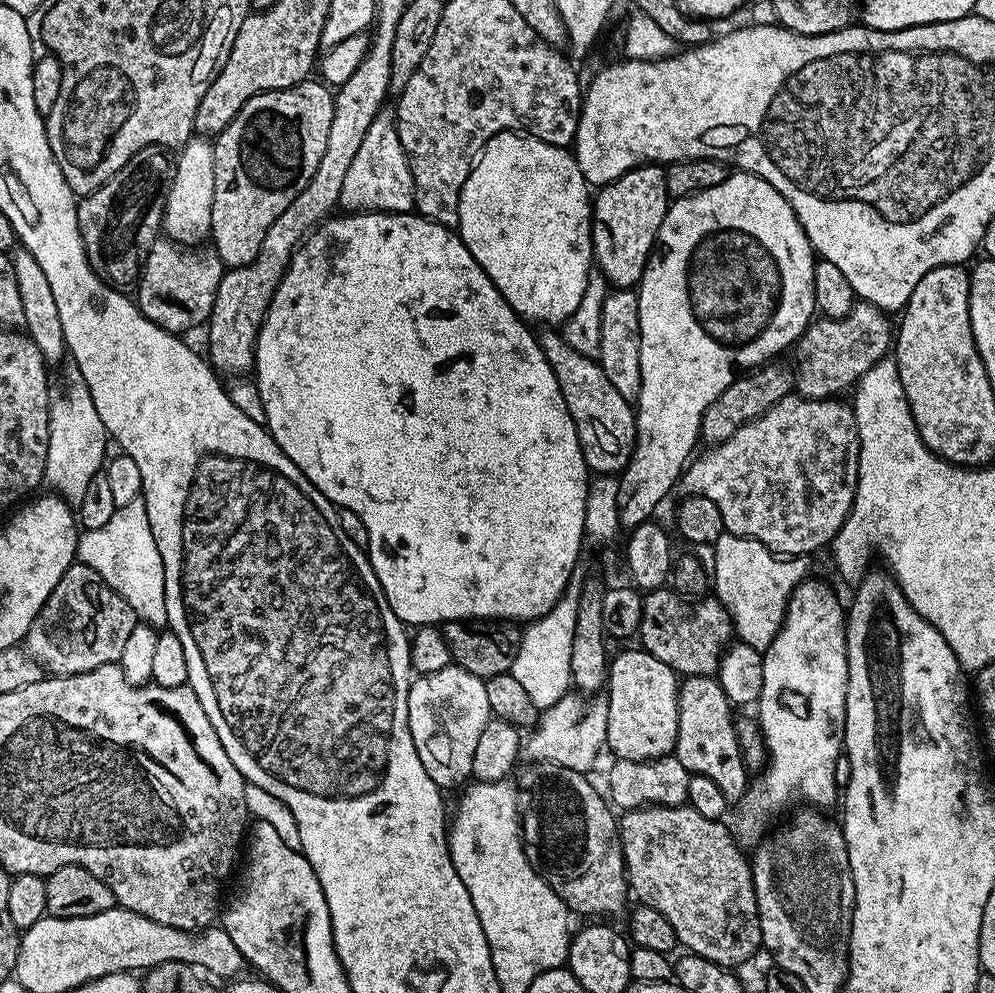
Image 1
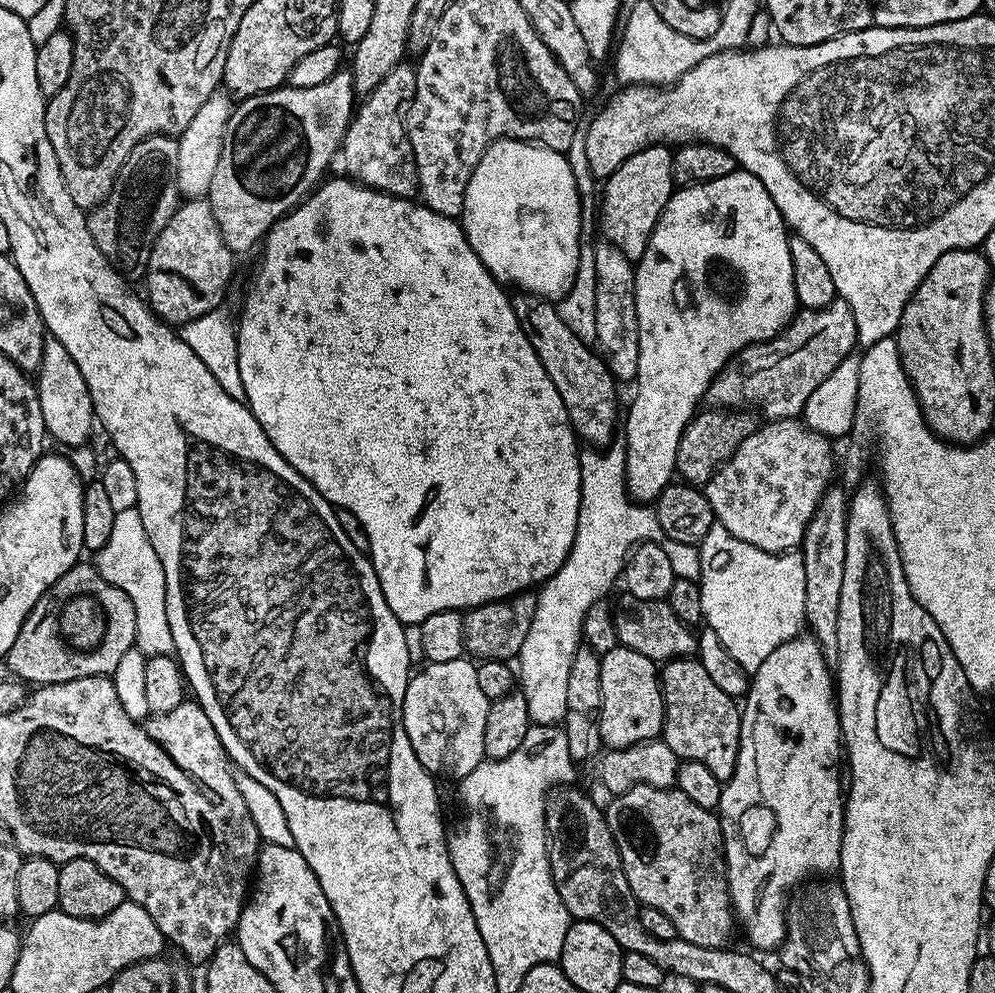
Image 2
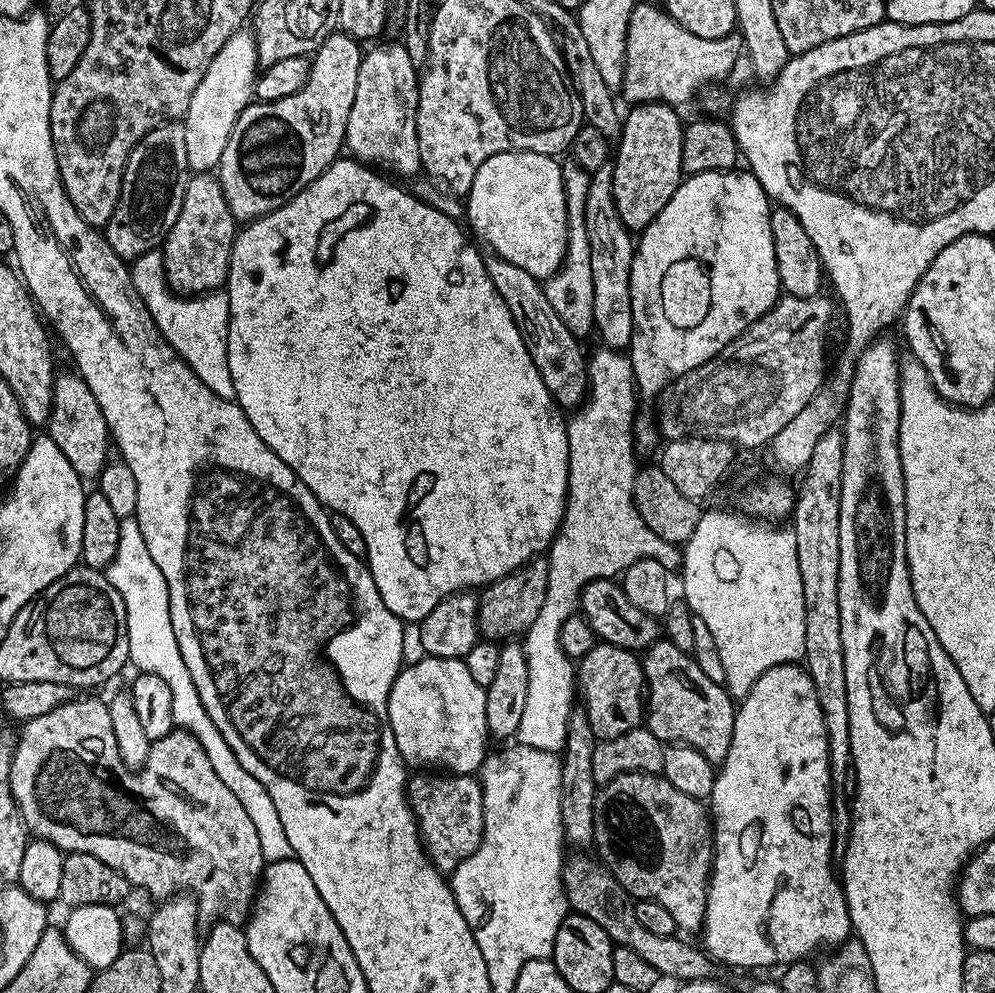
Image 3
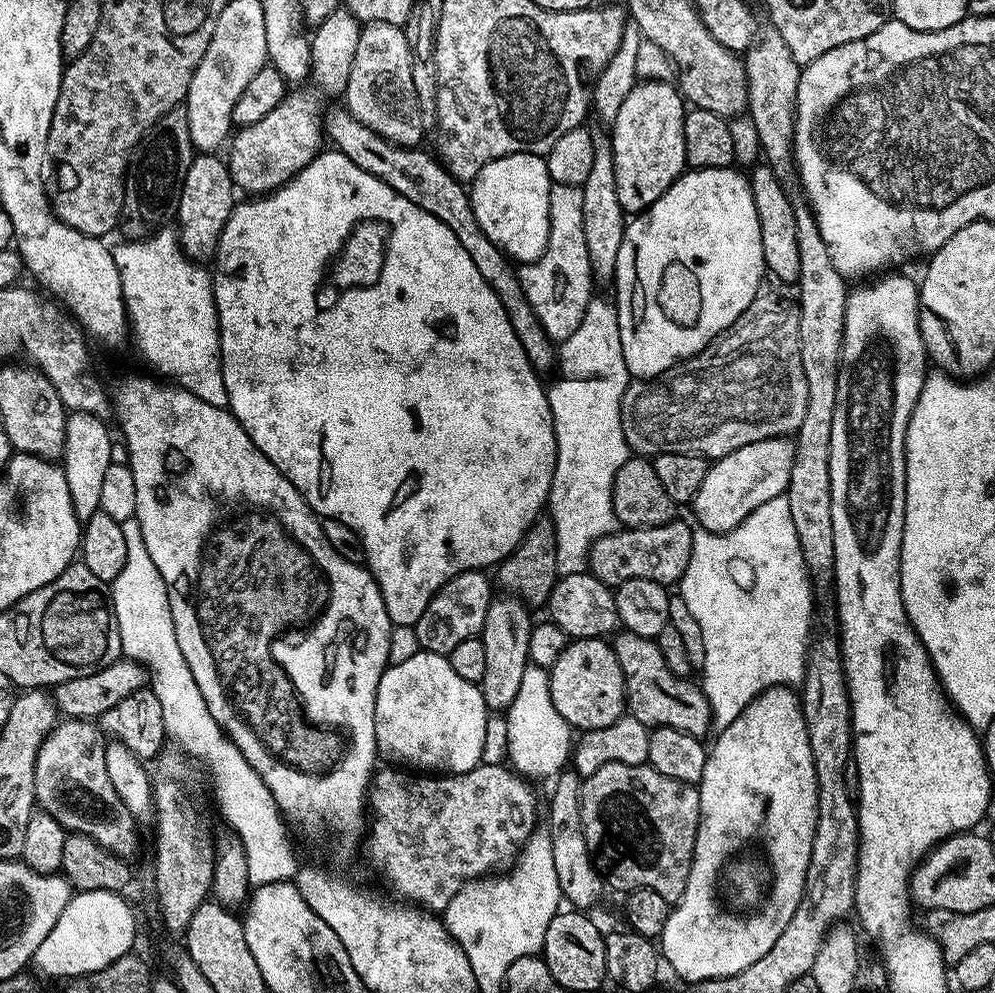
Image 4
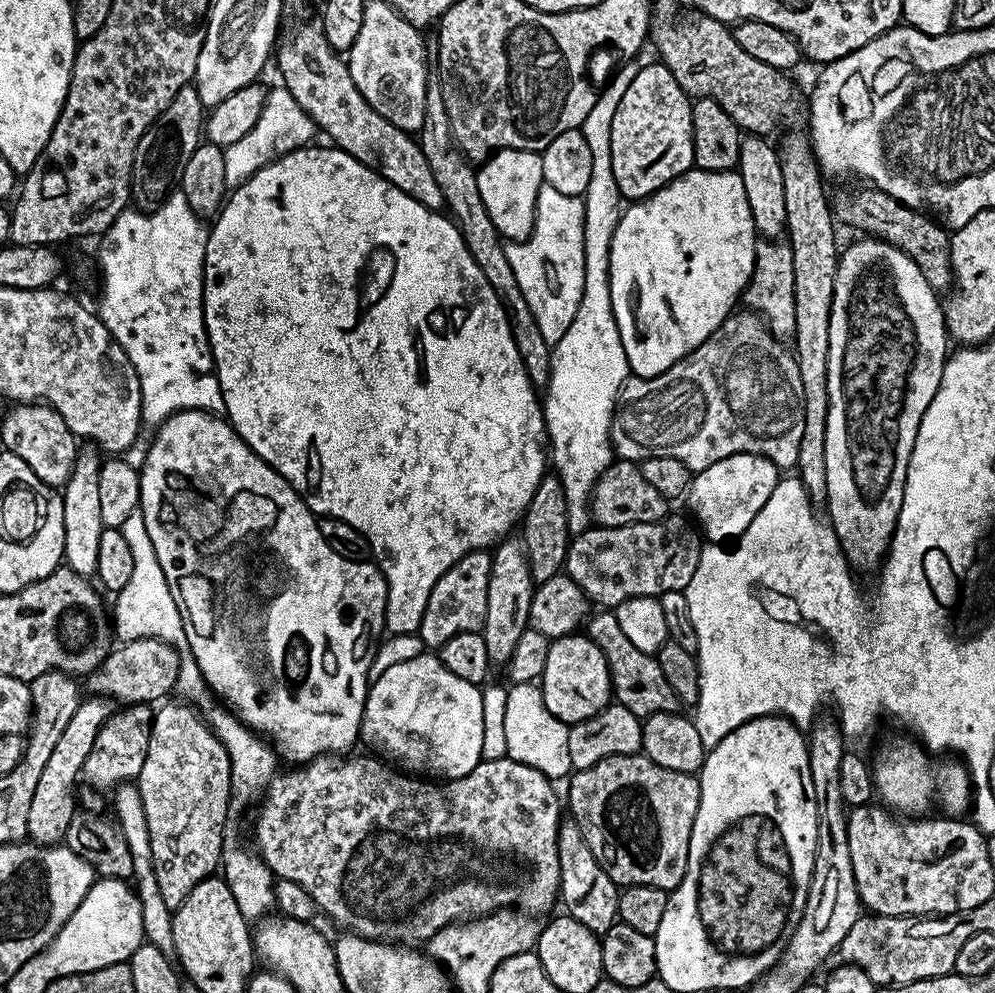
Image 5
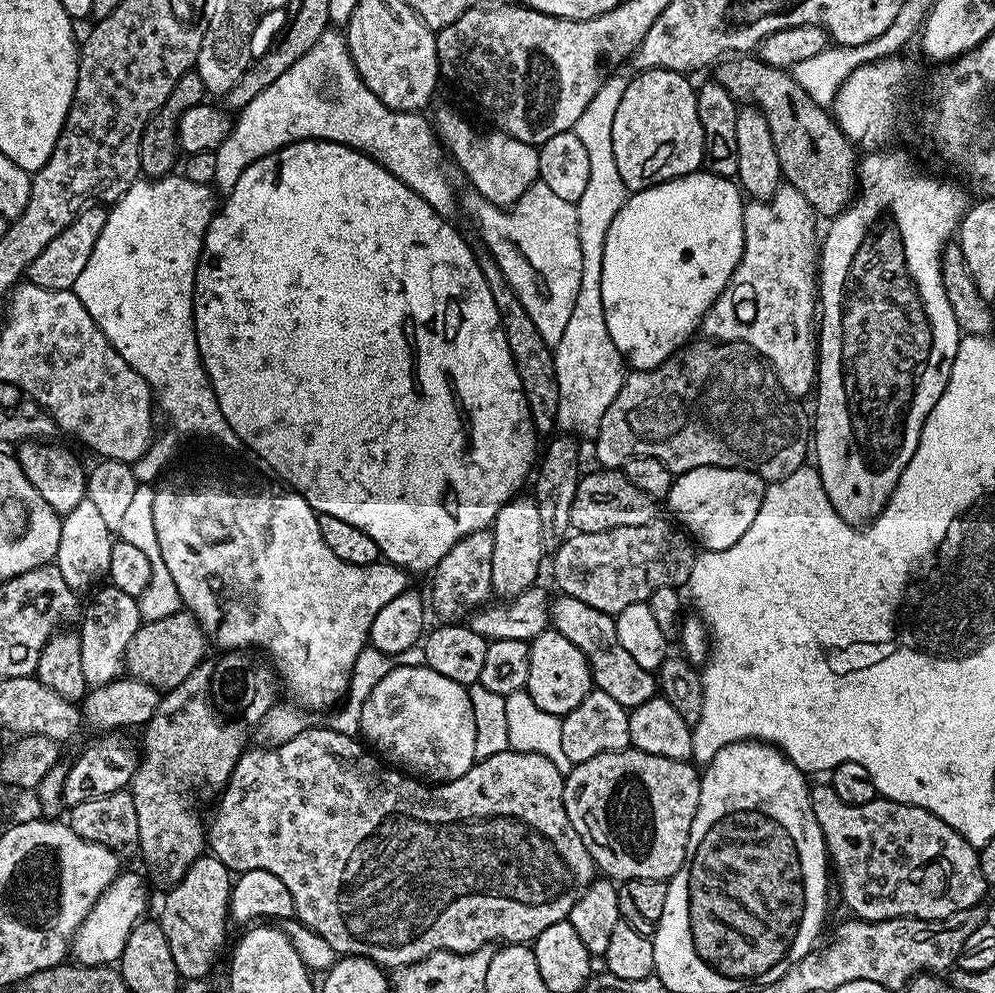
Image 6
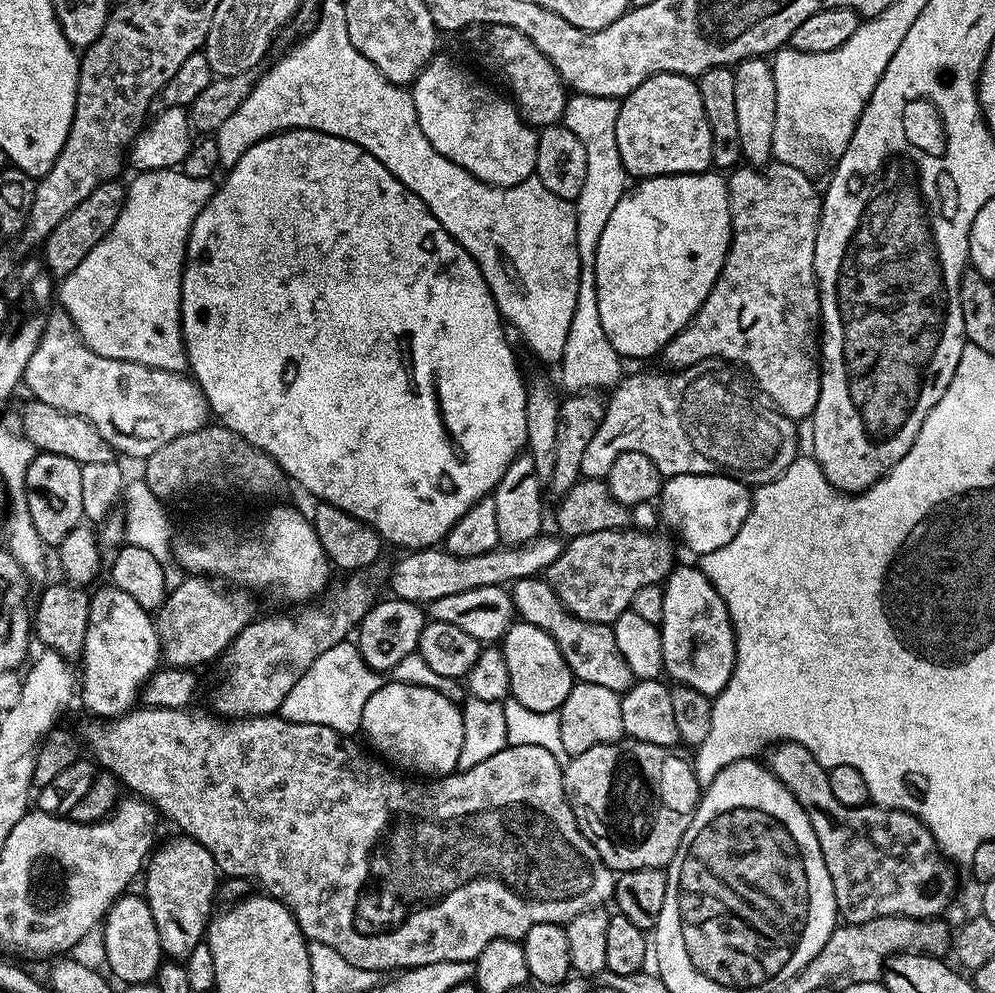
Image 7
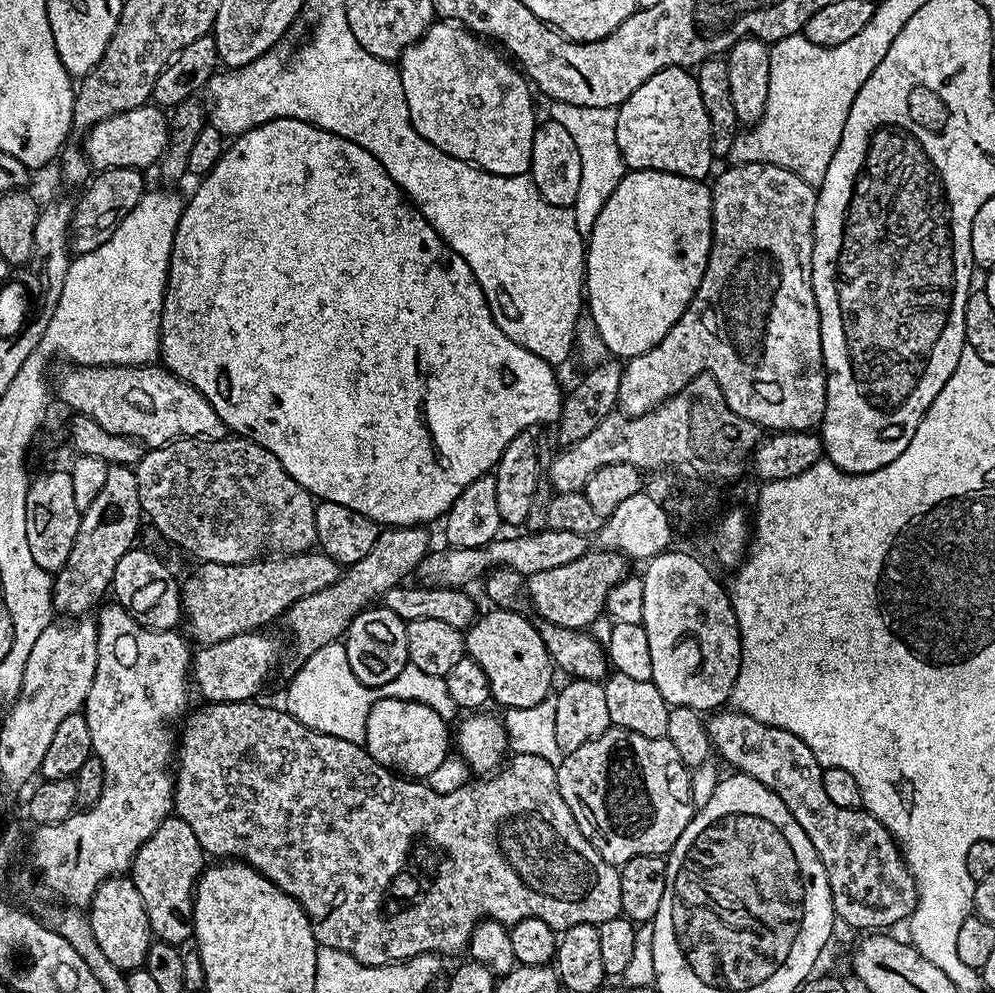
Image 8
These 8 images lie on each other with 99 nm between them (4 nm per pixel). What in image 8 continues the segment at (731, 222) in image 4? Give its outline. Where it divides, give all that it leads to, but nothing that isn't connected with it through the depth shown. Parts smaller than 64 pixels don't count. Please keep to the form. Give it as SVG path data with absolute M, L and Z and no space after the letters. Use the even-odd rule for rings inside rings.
M645 168L625 171L586 240L586 312L613 357L642 354L670 334L702 282L711 249L712 190L704 180Z

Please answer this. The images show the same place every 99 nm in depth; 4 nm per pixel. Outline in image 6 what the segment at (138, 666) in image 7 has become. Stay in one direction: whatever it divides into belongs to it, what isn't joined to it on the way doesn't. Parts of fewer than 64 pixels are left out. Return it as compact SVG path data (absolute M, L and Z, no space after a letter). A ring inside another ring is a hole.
M111 586L98 589L93 594L92 601L85 608L83 605L82 619L79 621L78 631L80 634L80 645L82 646L82 674L86 674L86 682L89 686L108 684L125 671L124 652L127 650L127 643L134 637L135 632L139 630L141 623L142 617L137 597Z

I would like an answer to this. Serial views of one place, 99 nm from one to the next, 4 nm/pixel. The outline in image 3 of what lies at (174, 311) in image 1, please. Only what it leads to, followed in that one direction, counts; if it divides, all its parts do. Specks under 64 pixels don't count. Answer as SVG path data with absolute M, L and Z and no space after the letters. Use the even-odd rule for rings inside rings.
M212 172L195 173L186 186L178 222L174 222L168 237L162 241L168 287L185 296L223 289L237 231L238 222L230 214L230 206L226 206L226 194L222 194L219 179Z

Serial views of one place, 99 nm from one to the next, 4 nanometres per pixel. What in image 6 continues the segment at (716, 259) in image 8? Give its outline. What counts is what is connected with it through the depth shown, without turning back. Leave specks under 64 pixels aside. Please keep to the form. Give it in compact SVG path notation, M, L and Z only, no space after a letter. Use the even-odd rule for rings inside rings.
M787 182L781 183L780 189L773 196L767 198L752 198L744 205L744 217L742 218L742 226L744 227L744 249L742 250L742 258L738 262L738 266L734 270L734 274L730 278L730 282L722 290L722 294L718 294L718 298L710 306L710 310L704 315L702 321L702 332L709 340L726 342L742 342L748 344L763 358L768 367L776 374L776 380L780 383L781 388L793 398L801 398L813 391L818 379L818 332L814 327L814 321L818 316L818 240L812 237L812 231L816 228L818 217L812 211L810 202L806 202L806 198L802 198L802 194L793 184Z

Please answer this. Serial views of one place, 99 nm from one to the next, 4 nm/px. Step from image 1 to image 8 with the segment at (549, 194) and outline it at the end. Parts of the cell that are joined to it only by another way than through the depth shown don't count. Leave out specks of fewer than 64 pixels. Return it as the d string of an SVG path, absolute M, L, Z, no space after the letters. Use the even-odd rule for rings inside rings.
M436 22L421 40L416 40L401 54L398 67L410 122L426 142L490 174L522 176L531 169L538 123L536 108L532 105L533 89L523 71L509 63L491 43L455 22Z

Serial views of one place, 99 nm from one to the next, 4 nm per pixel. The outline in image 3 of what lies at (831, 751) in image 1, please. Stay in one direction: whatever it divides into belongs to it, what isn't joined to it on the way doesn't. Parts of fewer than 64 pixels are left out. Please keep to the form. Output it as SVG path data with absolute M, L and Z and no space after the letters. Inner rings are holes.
M793 662L790 664L779 664L770 670L759 673L755 677L756 680L752 684L752 689L748 692L748 697L744 701L739 701L736 708L736 721L732 730L732 737L728 743L728 753L726 758L718 765L716 781L714 782L714 790L710 797L710 823L714 829L714 851L712 854L712 875L708 878L708 896L704 900L704 923L702 925L702 937L704 936L704 944L702 943L703 951L707 952L712 957L713 961L719 962L721 965L729 964L732 968L768 968L771 964L780 964L779 966L787 966L795 960L803 960L811 957L811 952L815 948L820 948L823 944L832 944L831 946L839 946L853 935L852 923L850 922L850 914L848 913L848 903L844 897L844 889L841 881L832 877L832 848L834 849L834 813L832 811L832 801L834 793L832 793L832 779L834 773L830 762L828 761L828 739L826 738L826 726L824 725L824 715L820 709L820 703L816 697L816 688L812 685L812 679L808 677L807 671L799 663Z

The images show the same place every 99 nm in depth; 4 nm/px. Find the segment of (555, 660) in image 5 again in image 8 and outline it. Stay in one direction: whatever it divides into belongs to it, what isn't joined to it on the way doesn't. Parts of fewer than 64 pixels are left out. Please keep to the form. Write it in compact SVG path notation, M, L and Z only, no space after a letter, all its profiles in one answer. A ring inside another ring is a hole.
M491 610L479 617L476 623L466 632L466 652L475 663L485 671L489 680L491 699L500 704L505 704L508 710L525 708L526 706L538 706L538 702L549 699L552 688L552 672L554 665L546 646L542 642L540 632L535 623L516 610Z

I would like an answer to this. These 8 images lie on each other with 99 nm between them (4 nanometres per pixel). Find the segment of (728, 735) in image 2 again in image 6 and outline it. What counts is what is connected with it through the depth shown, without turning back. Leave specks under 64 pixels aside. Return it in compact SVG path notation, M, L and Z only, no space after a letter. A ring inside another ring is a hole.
M556 594L550 600L550 624L555 632L562 634L562 638L570 638L582 654L586 654L588 665L592 671L593 685L599 691L610 694L614 702L618 702L626 709L642 706L658 692L658 676L656 672L642 670L634 657L618 642L616 617L606 614L602 610L594 610L594 606L586 606L586 602L578 602L578 598L570 598L563 594Z

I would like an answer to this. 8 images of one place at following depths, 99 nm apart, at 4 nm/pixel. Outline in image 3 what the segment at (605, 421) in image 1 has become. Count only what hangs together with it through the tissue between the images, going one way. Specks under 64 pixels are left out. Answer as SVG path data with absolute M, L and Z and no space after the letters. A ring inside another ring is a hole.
M495 254L485 255L484 265L490 282L494 282L494 290L498 290L506 306L510 306L510 318L514 318L514 326L518 326L522 342L550 394L561 409L575 409L590 388L590 376L584 373L584 364L580 361L581 341L561 322L554 306L550 306L550 298L546 298L541 281L514 266L514 262L506 262L506 258Z

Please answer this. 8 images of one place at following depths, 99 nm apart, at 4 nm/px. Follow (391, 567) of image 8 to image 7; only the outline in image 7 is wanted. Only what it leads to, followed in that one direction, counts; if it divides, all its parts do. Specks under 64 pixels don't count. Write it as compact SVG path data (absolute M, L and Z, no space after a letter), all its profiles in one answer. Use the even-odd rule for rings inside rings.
M377 562L343 579L319 602L297 607L293 616L264 616L261 620L259 617L240 631L223 655L225 680L212 696L211 711L215 715L243 718L279 713L282 702L286 702L286 694L290 694L294 682L314 666L318 654L326 654L330 646L338 646L338 642L349 639L369 610L376 607L382 596L380 584L389 583L390 568L387 563ZM248 660L252 660L252 664L248 664Z

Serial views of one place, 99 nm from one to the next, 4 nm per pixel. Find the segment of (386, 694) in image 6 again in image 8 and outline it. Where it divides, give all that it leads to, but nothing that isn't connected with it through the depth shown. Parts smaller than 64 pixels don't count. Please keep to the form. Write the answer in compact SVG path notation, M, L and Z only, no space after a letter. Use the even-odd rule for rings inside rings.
M377 700L366 718L366 738L363 747L383 768L390 768L408 778L426 778L433 774L450 756L450 724L443 720L434 709L416 701Z

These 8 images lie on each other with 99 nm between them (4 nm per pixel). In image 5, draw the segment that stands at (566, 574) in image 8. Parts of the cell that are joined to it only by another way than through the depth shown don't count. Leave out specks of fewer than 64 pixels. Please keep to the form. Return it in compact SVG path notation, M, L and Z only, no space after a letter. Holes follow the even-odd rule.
M669 514L658 522L627 524L613 528L589 526L575 533L568 546L563 571L576 582L593 605L614 610L632 596L683 592L698 570L702 536L691 523Z

